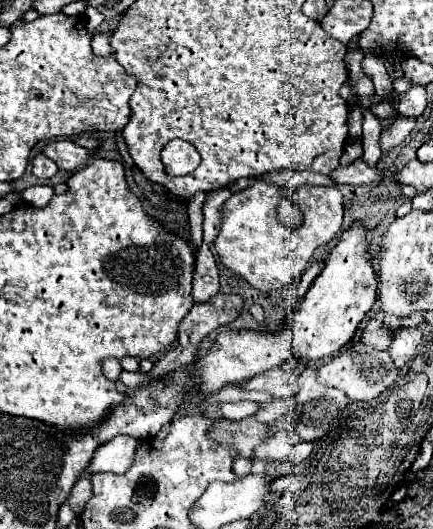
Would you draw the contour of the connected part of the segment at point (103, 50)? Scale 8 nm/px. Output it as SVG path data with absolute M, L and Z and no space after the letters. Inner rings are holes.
M97 33L97 35L93 37L91 45L93 45L93 53L95 53L97 57L107 57L107 55L113 53L113 51L111 51L111 45L109 45L109 37L111 37L111 33Z

